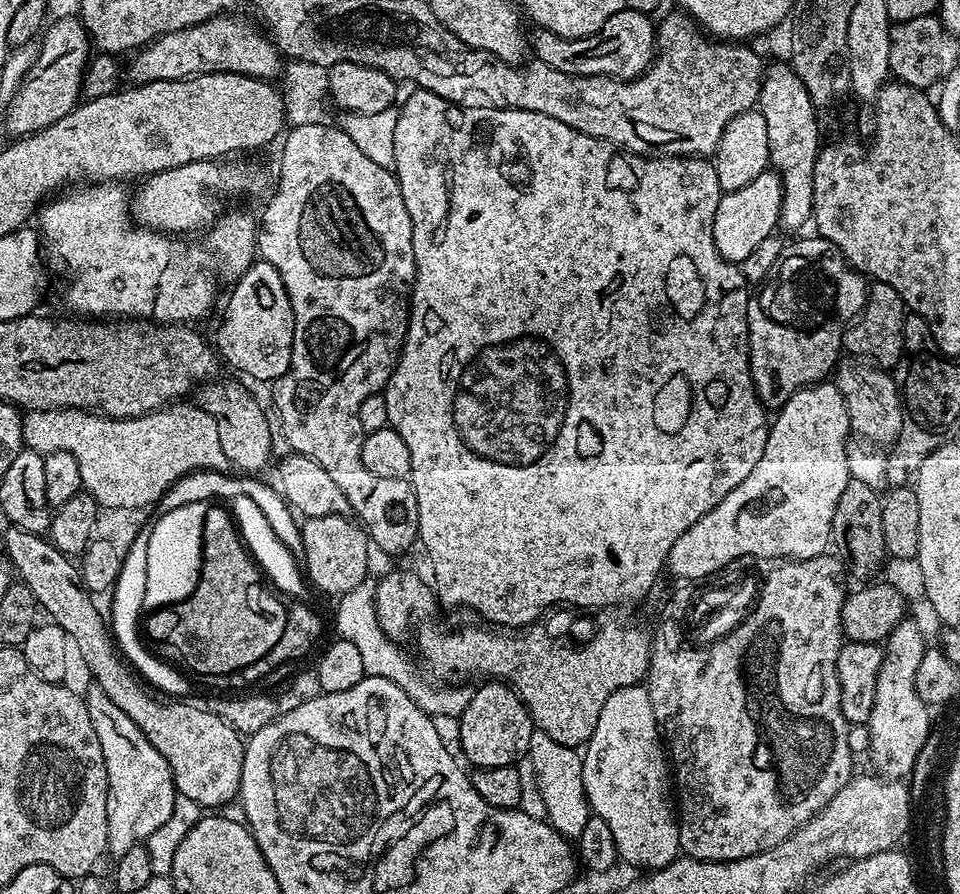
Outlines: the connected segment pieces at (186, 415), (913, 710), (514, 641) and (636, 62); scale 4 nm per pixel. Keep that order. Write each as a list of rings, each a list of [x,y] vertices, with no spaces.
[[[173,402],[165,407],[157,408],[154,412],[148,412],[145,416],[135,416],[134,418],[126,418],[125,420],[116,420],[113,416],[97,414],[95,411],[82,408],[55,408],[54,410],[46,410],[45,412],[28,412],[23,417],[24,426],[22,434],[24,435],[24,448],[41,454],[49,452],[74,454],[74,459],[78,461],[78,471],[82,474],[83,491],[95,498],[97,505],[101,509],[110,507],[146,507],[151,509],[155,500],[162,499],[161,501],[163,501],[165,499],[164,491],[169,491],[184,475],[190,475],[192,472],[204,469],[210,472],[227,473],[230,468],[226,453],[222,451],[222,441],[218,438],[218,426],[216,425],[215,418],[203,412],[195,403],[184,403],[188,402]]]
[[[906,618],[888,635],[884,648],[884,661],[880,667],[874,706],[868,715],[870,757],[877,773],[885,778],[908,778],[912,768],[908,764],[908,724],[918,724],[918,708],[924,699],[916,692],[918,666],[926,651],[926,640],[918,626]]]
[[[388,572],[376,580],[376,613],[384,633],[391,640],[404,642],[412,631],[416,631],[415,651],[418,656],[420,651],[419,659],[424,659],[433,672],[431,675],[441,676],[436,677],[441,681],[468,682],[471,676],[484,676],[480,678],[491,678],[507,684],[522,698],[533,725],[539,731],[550,734],[554,742],[562,742],[562,746],[579,749],[587,745],[588,739],[594,734],[594,726],[598,726],[598,714],[602,714],[606,698],[610,698],[614,690],[641,683],[648,675],[652,645],[646,632],[644,636],[642,629],[635,628],[616,616],[608,616],[612,614],[607,611],[577,614],[572,610],[556,610],[545,615],[539,622],[527,625],[522,634],[505,634],[488,626],[447,632],[436,621],[438,601],[433,585],[425,577],[424,580],[416,572]]]
[[[618,10],[618,14],[610,14],[610,18],[606,18],[606,22],[602,22],[602,26],[594,34],[589,36],[583,36],[582,38],[562,38],[558,34],[554,34],[550,30],[545,28],[536,28],[533,31],[533,36],[531,40],[530,36],[530,48],[532,48],[536,53],[534,53],[535,59],[540,60],[546,66],[554,66],[554,70],[562,70],[562,74],[570,74],[571,76],[610,76],[613,80],[635,80],[636,77],[641,76],[649,66],[652,65],[653,59],[656,54],[656,24],[653,17],[647,12],[639,12],[638,10]]]

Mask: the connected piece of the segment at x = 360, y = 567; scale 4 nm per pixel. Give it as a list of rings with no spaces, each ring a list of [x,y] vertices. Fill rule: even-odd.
[[[338,514],[310,516],[299,527],[302,546],[305,548],[302,568],[315,591],[317,588],[318,591],[325,592],[328,596],[339,598],[350,590],[354,590],[354,586],[358,586],[363,580],[369,579],[368,548],[370,549],[370,541],[368,533],[355,519]]]

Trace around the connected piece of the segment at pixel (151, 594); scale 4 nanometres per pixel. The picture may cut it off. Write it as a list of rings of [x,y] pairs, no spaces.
[[[231,495],[199,497],[185,503],[172,498],[167,501],[168,509],[160,517],[156,516],[150,524],[152,533],[147,551],[146,596],[143,598],[139,627],[142,633],[141,644],[149,659],[161,664],[161,667],[169,667],[174,674],[184,679],[188,694],[212,694],[217,691],[218,683],[241,682],[248,668],[259,663],[257,658],[248,660],[248,664],[236,664],[236,668],[228,668],[228,672],[200,672],[200,668],[192,668],[188,660],[180,660],[172,648],[164,652],[164,640],[156,640],[156,636],[152,636],[152,616],[160,616],[160,612],[172,612],[172,608],[188,604],[188,600],[200,592],[200,580],[204,580],[204,564],[208,564],[208,544],[204,544],[204,532],[208,532],[208,516],[212,516],[212,512],[224,512],[224,516],[228,516],[228,524],[232,524],[232,532],[236,532],[240,548],[250,552],[250,542],[244,533],[236,501]]]

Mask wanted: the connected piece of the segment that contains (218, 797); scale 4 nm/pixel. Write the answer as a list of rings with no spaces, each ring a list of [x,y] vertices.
[[[11,526],[5,527],[5,529],[5,549],[3,548],[3,551],[8,557],[11,571],[30,588],[38,604],[42,605],[44,611],[47,612],[49,621],[58,625],[68,635],[75,655],[76,652],[80,655],[81,662],[88,667],[89,674],[96,679],[93,680],[95,685],[103,689],[106,696],[116,706],[122,706],[122,710],[126,710],[126,714],[130,714],[130,718],[134,718],[138,728],[146,734],[146,738],[150,738],[150,742],[162,754],[162,758],[166,758],[176,783],[177,793],[193,799],[204,810],[219,809],[216,808],[219,804],[228,804],[231,800],[233,803],[240,795],[240,783],[242,782],[245,741],[241,734],[236,732],[218,714],[203,713],[202,710],[197,710],[196,707],[188,706],[184,702],[167,704],[169,702],[167,699],[158,698],[160,700],[155,700],[156,696],[131,671],[128,673],[124,669],[124,666],[126,667],[125,661],[117,655],[118,648],[114,643],[109,625],[106,623],[105,613],[103,611],[100,613],[96,609],[96,604],[92,601],[95,600],[93,593],[84,587],[79,567],[73,563],[70,557],[58,551],[47,535]]]

